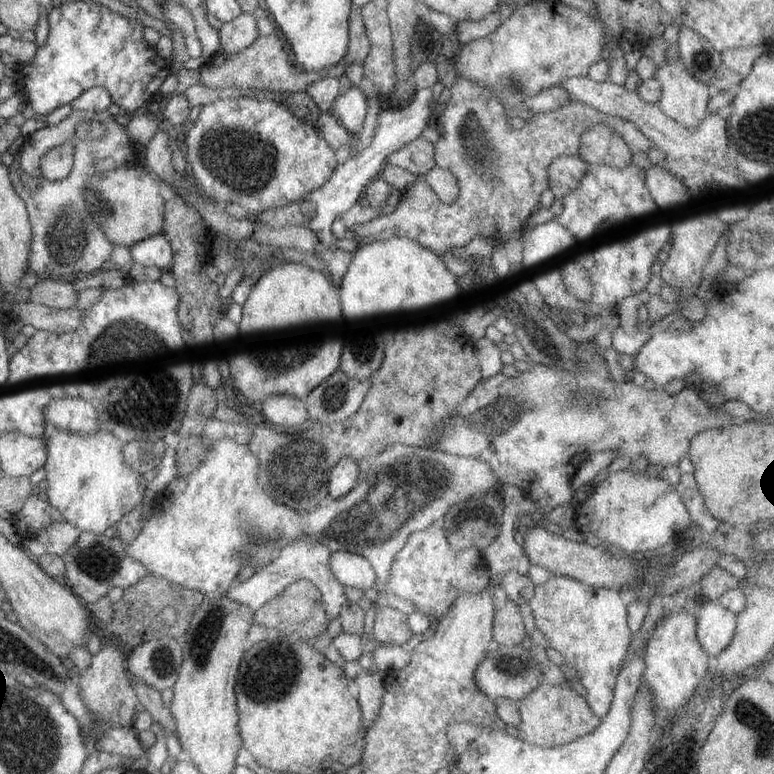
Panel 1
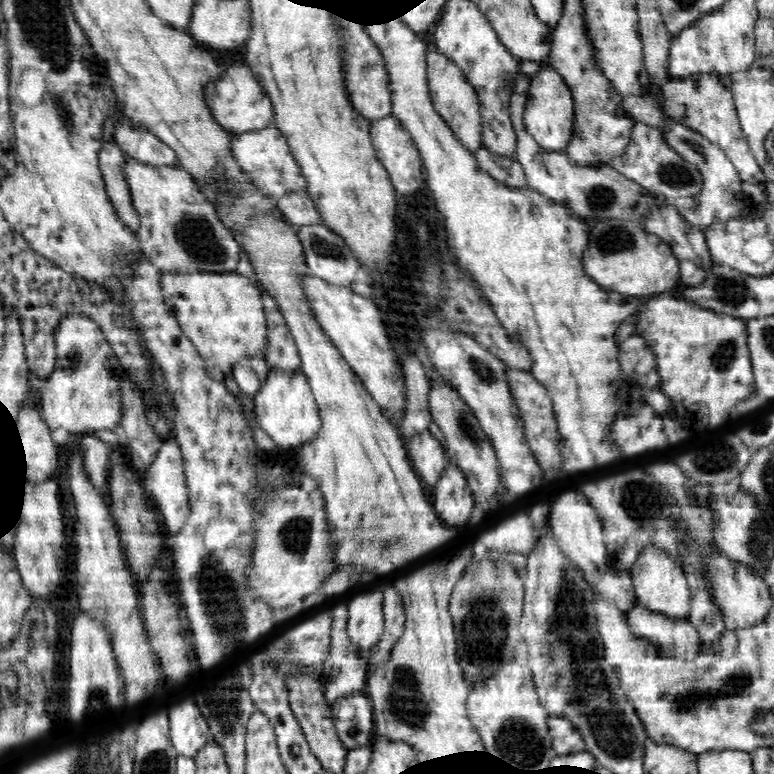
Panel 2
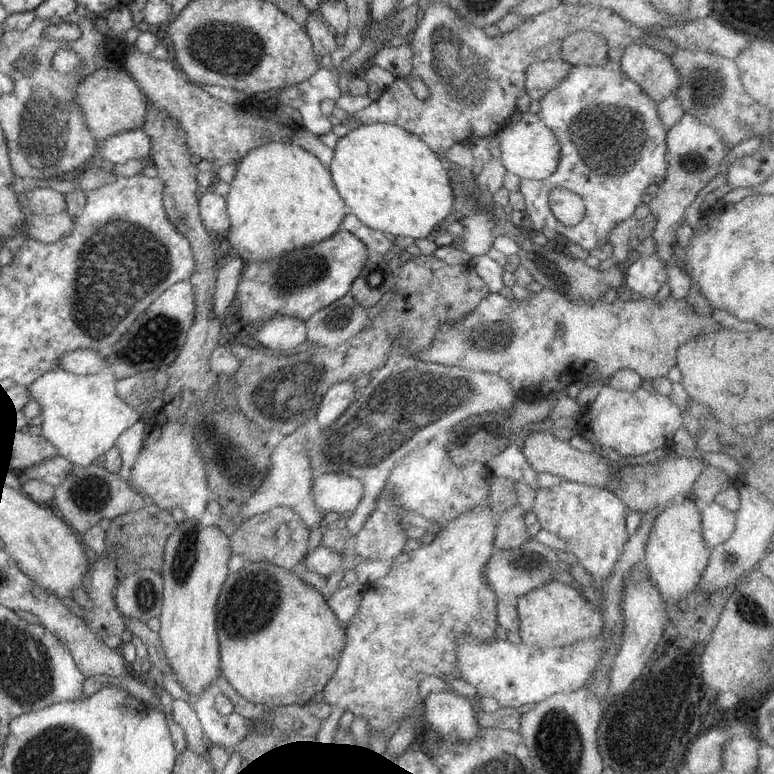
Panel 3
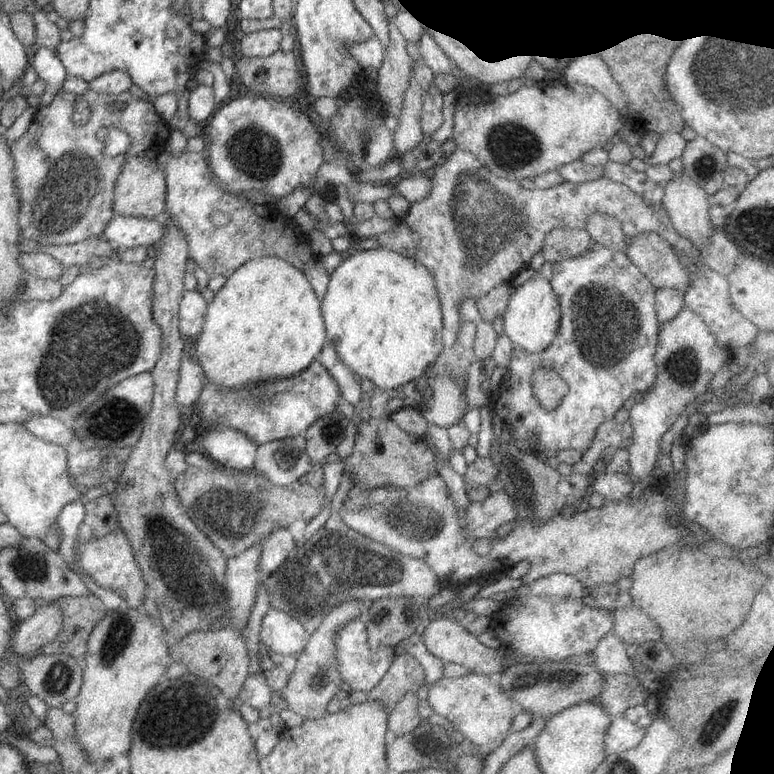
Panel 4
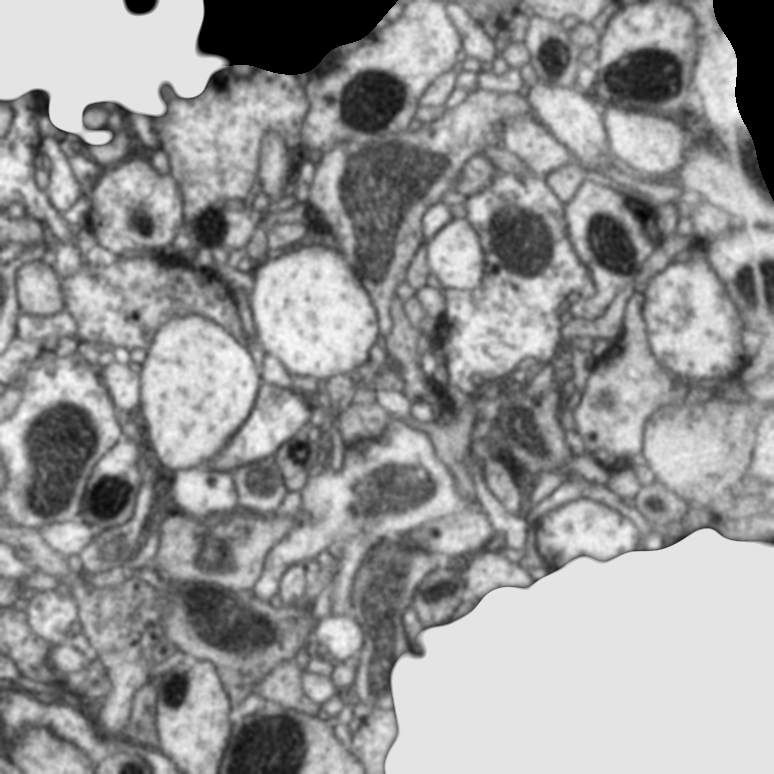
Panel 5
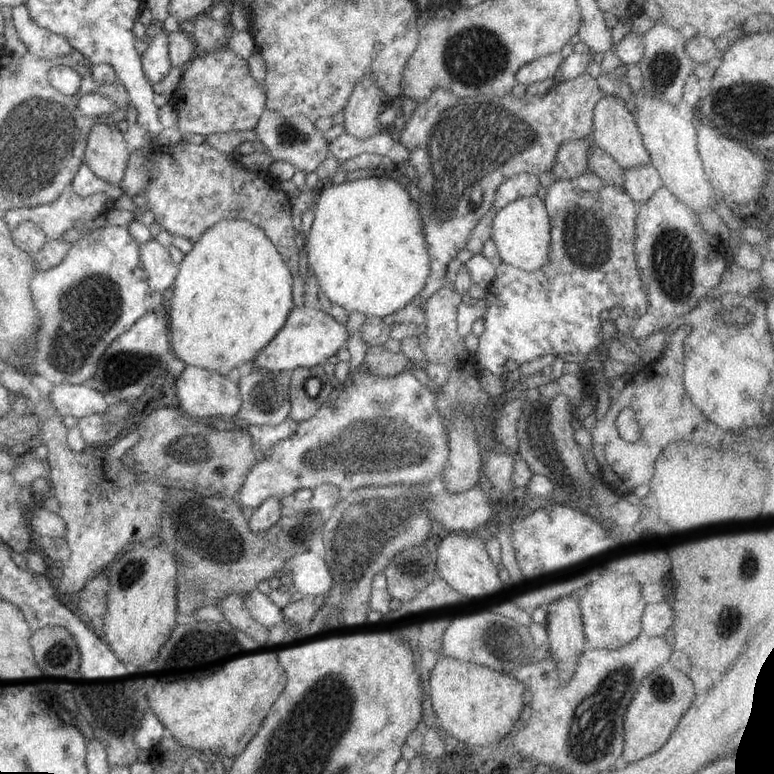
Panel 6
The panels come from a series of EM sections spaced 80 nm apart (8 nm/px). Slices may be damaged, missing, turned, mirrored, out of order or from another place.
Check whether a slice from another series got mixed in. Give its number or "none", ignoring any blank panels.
2

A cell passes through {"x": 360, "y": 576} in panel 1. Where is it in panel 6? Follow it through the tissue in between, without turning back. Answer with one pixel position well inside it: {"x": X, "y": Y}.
{"x": 310, "y": 575}

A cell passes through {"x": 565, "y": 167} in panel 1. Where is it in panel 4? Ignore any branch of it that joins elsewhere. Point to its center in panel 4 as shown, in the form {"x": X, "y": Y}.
{"x": 566, "y": 243}

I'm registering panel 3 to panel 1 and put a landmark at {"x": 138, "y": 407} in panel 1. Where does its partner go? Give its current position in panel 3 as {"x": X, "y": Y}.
{"x": 134, "y": 350}

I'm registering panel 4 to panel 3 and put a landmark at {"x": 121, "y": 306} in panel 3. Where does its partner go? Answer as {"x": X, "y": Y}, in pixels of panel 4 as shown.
{"x": 79, "y": 379}

